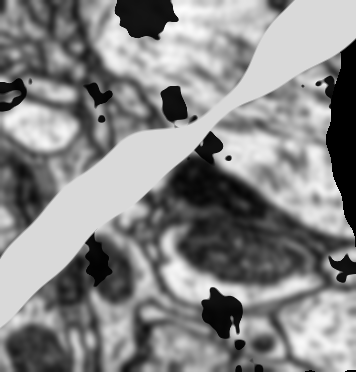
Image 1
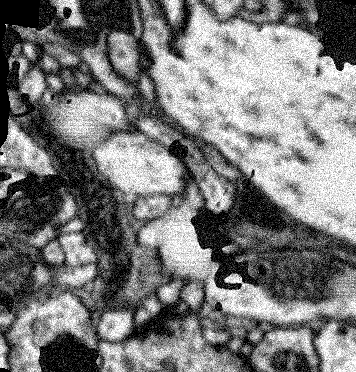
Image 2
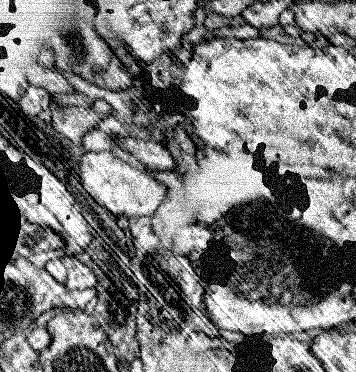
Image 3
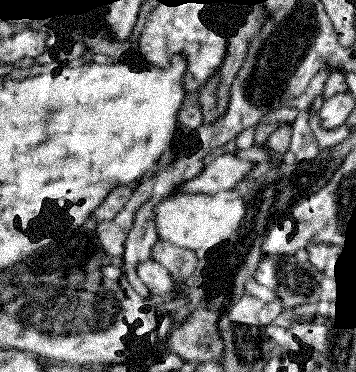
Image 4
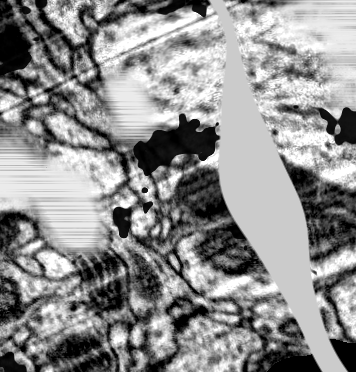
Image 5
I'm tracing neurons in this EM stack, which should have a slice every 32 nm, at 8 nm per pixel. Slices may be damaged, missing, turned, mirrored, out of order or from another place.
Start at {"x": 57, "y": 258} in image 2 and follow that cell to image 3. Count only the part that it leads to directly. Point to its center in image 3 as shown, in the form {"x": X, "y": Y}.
{"x": 56, "y": 270}

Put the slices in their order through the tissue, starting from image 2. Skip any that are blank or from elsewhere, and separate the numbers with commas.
2, 4, 5, 1, 3

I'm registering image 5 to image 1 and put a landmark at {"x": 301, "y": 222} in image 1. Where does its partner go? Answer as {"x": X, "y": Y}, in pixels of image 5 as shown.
{"x": 348, "y": 189}

